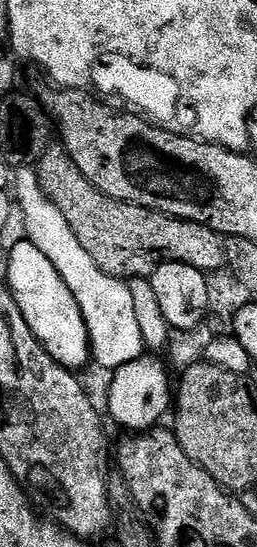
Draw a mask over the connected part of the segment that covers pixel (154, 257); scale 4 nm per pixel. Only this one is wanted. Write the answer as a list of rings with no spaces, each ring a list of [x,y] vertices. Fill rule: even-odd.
[[[49,148],[40,161],[38,172],[42,191],[46,191],[50,203],[54,203],[54,207],[66,215],[70,231],[78,235],[78,243],[86,247],[90,259],[94,259],[94,263],[98,263],[106,275],[121,279],[151,278],[158,267],[171,261],[186,263],[186,267],[194,267],[205,275],[225,268],[225,238],[215,233],[209,225],[179,221],[176,217],[168,217],[146,207],[110,199],[94,188],[86,175],[78,171],[78,167],[74,167],[63,148]]]

